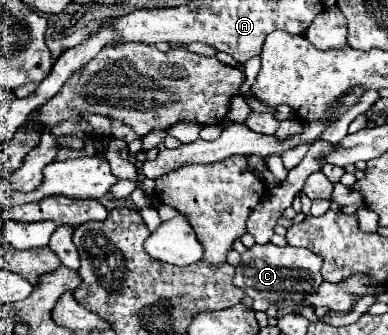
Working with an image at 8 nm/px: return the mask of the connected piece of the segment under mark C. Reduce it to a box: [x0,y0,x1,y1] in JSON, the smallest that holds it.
[233,244,323,310]

